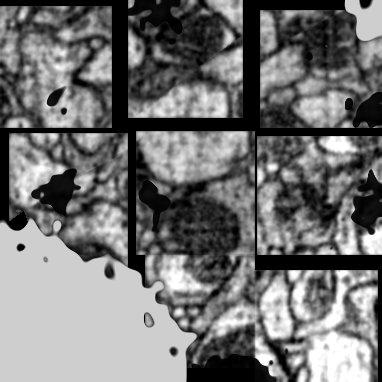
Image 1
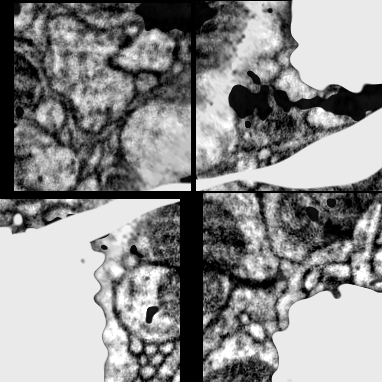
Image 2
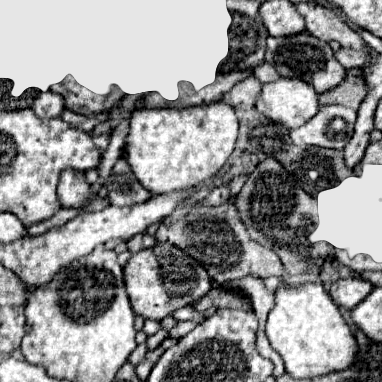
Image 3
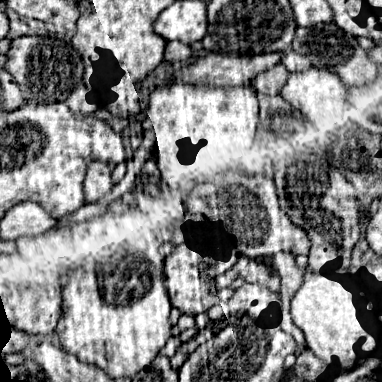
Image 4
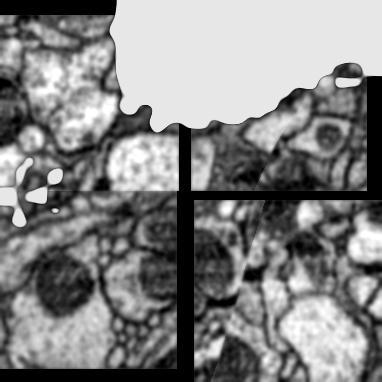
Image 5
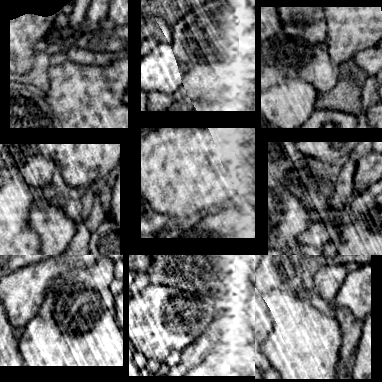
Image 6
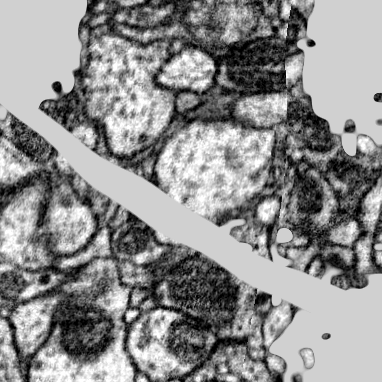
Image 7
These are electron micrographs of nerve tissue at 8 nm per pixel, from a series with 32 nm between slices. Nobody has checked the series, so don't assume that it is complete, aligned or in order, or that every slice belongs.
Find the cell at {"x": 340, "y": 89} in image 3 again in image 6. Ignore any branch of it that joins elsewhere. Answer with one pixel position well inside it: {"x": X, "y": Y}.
{"x": 346, "y": 97}

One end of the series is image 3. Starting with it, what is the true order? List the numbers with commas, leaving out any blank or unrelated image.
3, 4, 5, 6, 7, 2, 1

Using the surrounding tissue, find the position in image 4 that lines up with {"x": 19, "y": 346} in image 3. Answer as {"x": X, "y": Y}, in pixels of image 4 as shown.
{"x": 54, "y": 327}

